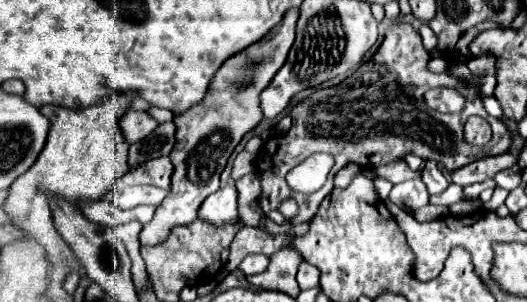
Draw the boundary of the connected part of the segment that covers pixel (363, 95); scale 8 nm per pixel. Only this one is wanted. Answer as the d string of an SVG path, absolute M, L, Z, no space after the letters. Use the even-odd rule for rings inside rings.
M404 21L392 23L386 29L384 41L376 49L376 53L362 63L354 73L350 73L340 85L332 87L318 87L314 93L292 109L292 127L288 133L272 137L264 143L260 153L256 155L256 165L260 171L260 181L262 181L262 193L258 197L258 205L262 213L272 219L278 225L284 225L284 217L278 213L278 205L286 197L294 197L300 203L300 213L294 217L290 223L298 225L302 221L308 221L316 215L322 199L328 195L328 181L326 185L312 193L312 195L300 195L288 187L284 175L296 167L304 157L326 151L336 159L336 165L332 171L338 171L342 165L356 163L360 167L380 167L392 161L404 159L404 155L414 151L414 145L420 147L420 157L424 159L434 159L440 165L444 165L448 171L460 169L480 157L490 157L490 155L500 155L508 151L510 147L510 133L500 131L506 129L504 123L496 117L490 117L484 111L482 99L477 93L477 88L473 84L459 81L459 77L468 80L477 79L478 88L481 88L481 79L484 75L475 77L464 61L449 61L448 70L440 75L430 73L426 69L426 63L430 59L430 53L422 47L422 39L418 31ZM398 79L422 79L422 85L400 85ZM432 87L456 87L466 96L468 103L462 113L434 113L426 101L424 93ZM392 115L392 117L384 117ZM468 115L482 115L488 119L492 125L492 139L484 147L472 147L464 143L462 139L462 127L468 119ZM270 159L272 159L272 169L270 169Z

